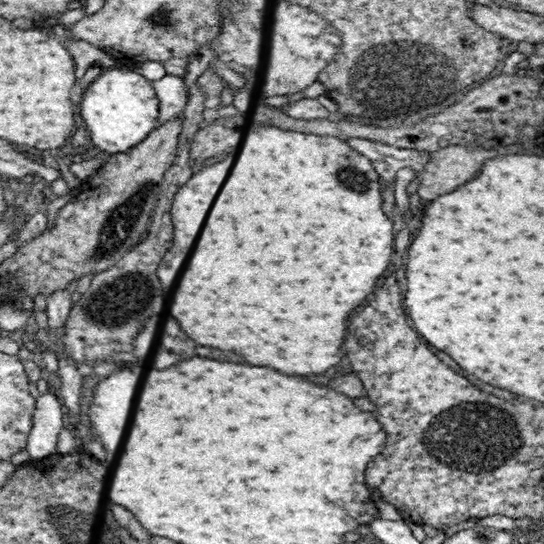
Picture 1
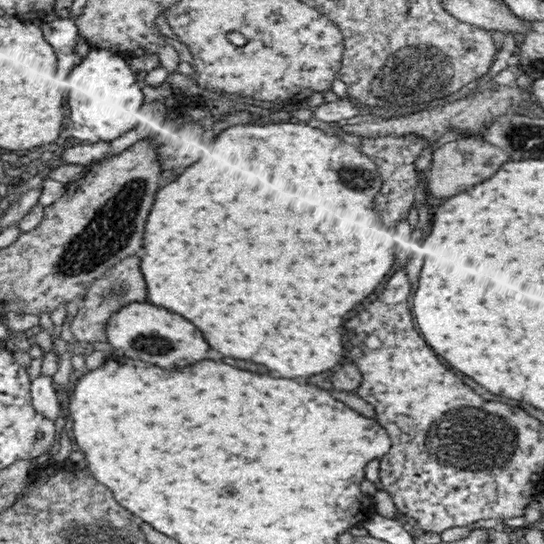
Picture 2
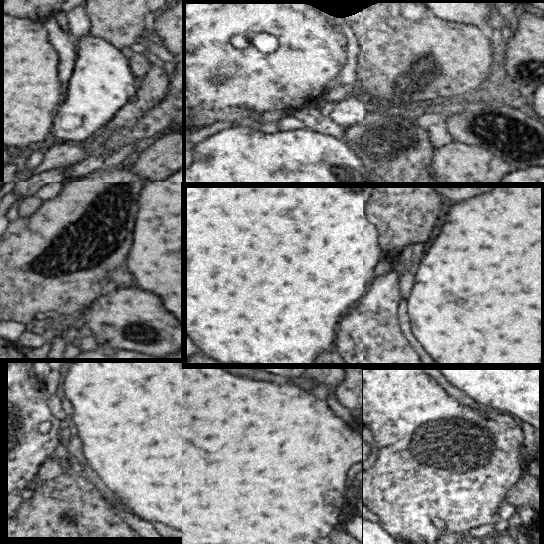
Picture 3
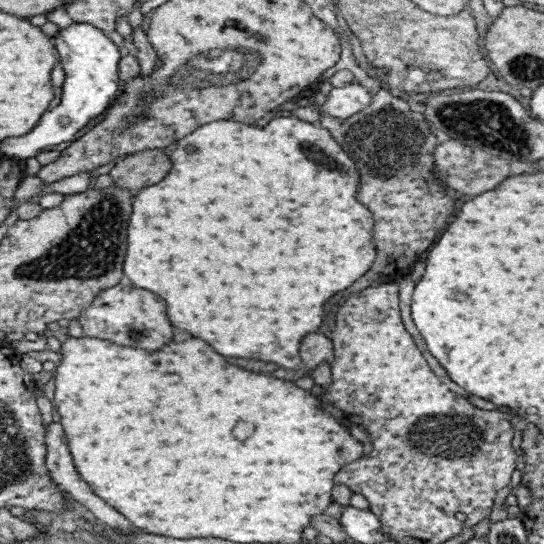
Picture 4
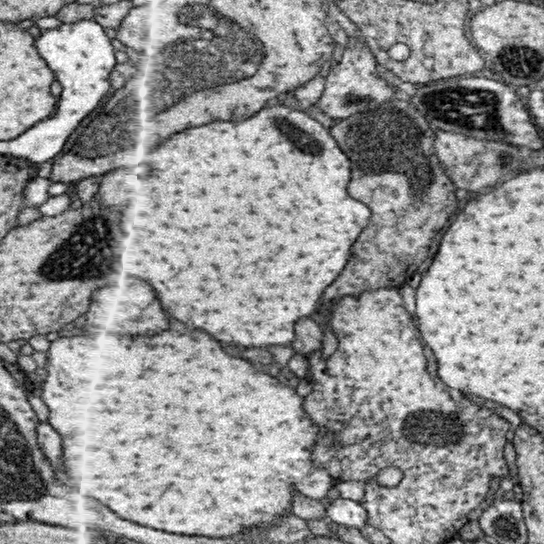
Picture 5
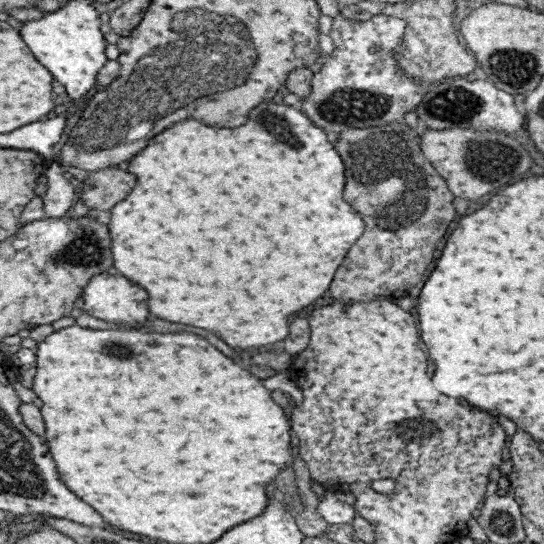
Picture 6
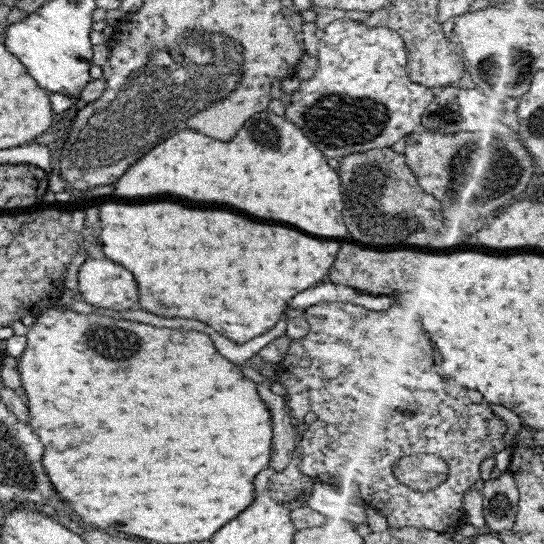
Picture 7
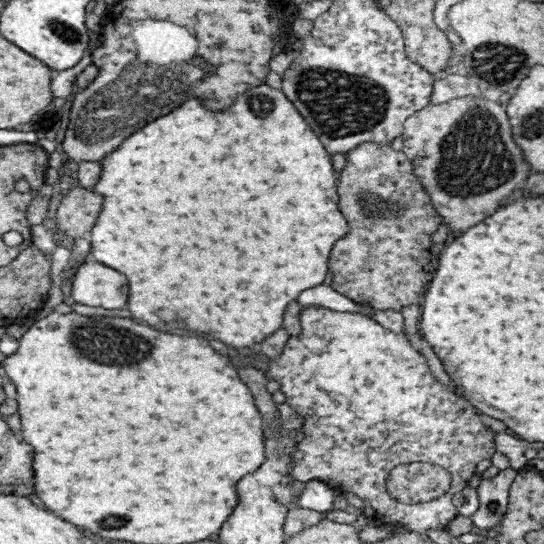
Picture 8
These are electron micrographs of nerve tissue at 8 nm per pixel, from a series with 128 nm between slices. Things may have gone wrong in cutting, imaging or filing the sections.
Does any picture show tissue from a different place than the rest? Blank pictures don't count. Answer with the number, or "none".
none

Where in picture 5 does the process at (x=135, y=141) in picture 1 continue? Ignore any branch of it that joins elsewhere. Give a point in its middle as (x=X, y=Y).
(x=80, y=53)

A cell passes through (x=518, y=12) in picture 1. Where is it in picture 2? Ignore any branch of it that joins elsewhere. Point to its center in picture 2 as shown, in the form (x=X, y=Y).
(x=468, y=6)

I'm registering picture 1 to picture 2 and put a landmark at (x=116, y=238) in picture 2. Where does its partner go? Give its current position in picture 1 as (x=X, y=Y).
(x=122, y=239)

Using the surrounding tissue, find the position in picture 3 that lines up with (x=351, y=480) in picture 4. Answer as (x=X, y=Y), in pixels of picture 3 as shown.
(x=350, y=486)

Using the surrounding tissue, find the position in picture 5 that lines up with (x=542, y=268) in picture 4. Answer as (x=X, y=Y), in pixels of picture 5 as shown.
(x=542, y=263)

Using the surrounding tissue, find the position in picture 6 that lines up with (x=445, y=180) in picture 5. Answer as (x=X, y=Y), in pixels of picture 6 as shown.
(x=445, y=185)

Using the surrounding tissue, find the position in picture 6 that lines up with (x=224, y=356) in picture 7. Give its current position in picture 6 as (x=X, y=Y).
(x=225, y=359)

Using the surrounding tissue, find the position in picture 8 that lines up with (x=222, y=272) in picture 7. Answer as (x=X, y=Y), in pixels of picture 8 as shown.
(x=223, y=280)

